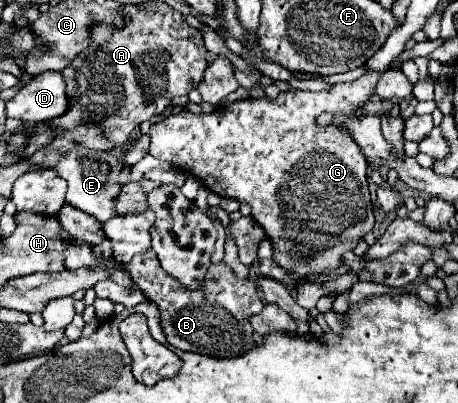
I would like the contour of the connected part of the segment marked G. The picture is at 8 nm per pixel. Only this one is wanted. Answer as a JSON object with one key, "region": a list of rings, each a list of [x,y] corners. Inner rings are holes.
{"region":[[[367,72],[353,82],[333,84],[327,92],[289,90],[281,92],[275,100],[267,96],[245,98],[211,114],[195,116],[193,112],[177,110],[151,126],[149,154],[193,174],[221,198],[233,198],[239,204],[251,206],[251,218],[265,230],[273,244],[275,264],[287,270],[299,284],[323,284],[319,276],[343,266],[343,254],[353,250],[371,232],[375,216],[367,188],[367,160],[361,156],[361,148],[341,124],[333,122],[327,128],[319,128],[317,118],[321,114],[361,116],[359,108],[375,94],[379,76],[381,72]]]}

